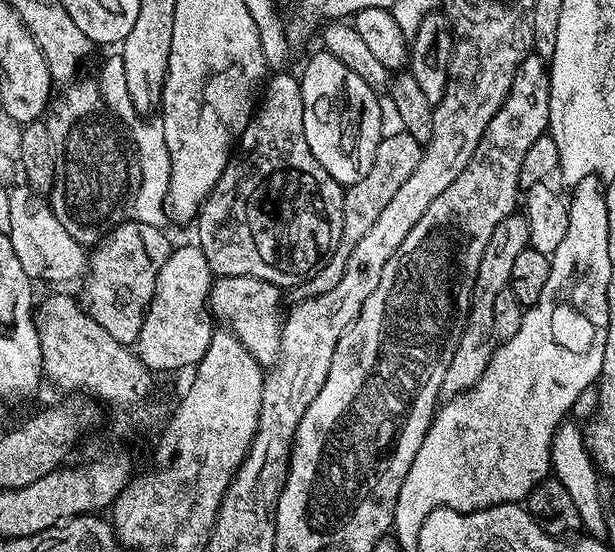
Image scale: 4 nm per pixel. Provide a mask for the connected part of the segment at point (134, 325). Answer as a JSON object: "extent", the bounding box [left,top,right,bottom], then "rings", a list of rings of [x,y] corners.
{"extent":[84,218,172,346],"rings":[[[128,218],[123,224],[117,224],[110,235],[89,253],[88,271],[84,277],[86,313],[100,322],[116,342],[127,346],[138,339],[146,308],[154,297],[156,280],[172,251],[172,243],[157,228],[157,223],[134,219]]]}

